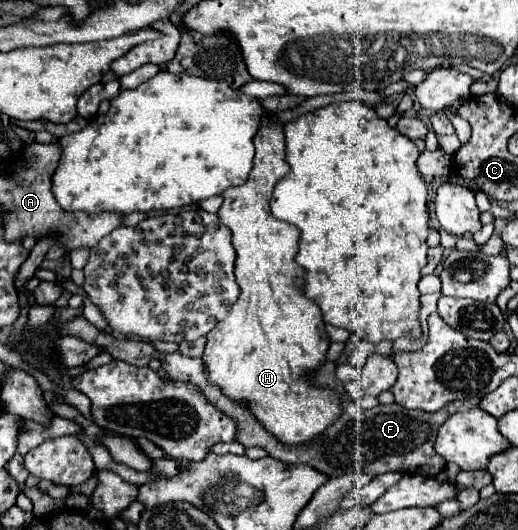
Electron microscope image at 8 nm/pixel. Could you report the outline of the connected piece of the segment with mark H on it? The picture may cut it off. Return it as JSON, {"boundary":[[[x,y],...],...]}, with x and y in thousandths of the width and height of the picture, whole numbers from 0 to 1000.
{"boundary":[[[519,213],[515,221],[504,225],[500,247],[496,247],[488,270],[492,270],[496,292],[492,292],[492,300],[488,300],[488,319],[485,319],[485,330],[481,330],[477,345],[469,345],[469,353],[446,353],[446,360],[431,360],[431,368],[427,368],[427,372],[431,372],[431,387],[427,387],[423,398],[419,398],[427,421],[438,425],[438,428],[446,432],[446,440],[450,440],[450,466],[454,466],[454,474],[458,474],[458,489],[454,489],[454,526],[458,526],[458,538],[461,538],[465,553],[461,553],[454,575],[446,579],[446,587],[438,591],[438,598],[434,598],[427,609],[419,609],[407,628],[400,628],[400,655],[396,655],[396,666],[392,666],[392,681],[396,681],[396,692],[400,692],[403,723],[423,726],[427,738],[431,738],[434,745],[442,745],[446,753],[454,753],[454,757],[473,757],[477,768],[481,768],[481,775],[504,794],[504,802],[508,802],[519,817],[527,817],[527,821],[531,821],[539,832],[546,832],[546,836],[566,836],[566,840],[569,840],[569,836],[593,836],[593,832],[600,832],[604,825],[612,825],[616,817],[624,817],[639,798],[651,794],[651,787],[658,783],[658,768],[654,768],[654,749],[651,749],[643,738],[608,734],[608,730],[593,719],[593,711],[589,711],[589,700],[593,700],[593,696],[612,696],[612,689],[616,689],[620,681],[627,681],[631,658],[635,658],[635,640],[631,640],[631,628],[627,628],[627,609],[624,609],[624,602],[620,602],[620,583],[616,583],[616,575],[608,575],[604,564],[593,564],[593,560],[577,549],[577,538],[585,534],[585,511],[581,511],[581,504],[569,496],[569,481],[573,481],[573,470],[577,470],[577,436],[573,436],[569,428],[562,428],[558,421],[535,417],[535,413],[523,406],[523,398],[519,398],[519,379],[523,379],[523,372],[527,372],[527,349],[531,349],[546,330],[554,330],[554,323],[558,323],[558,311],[550,308],[546,232],[535,228],[535,221]]]}

